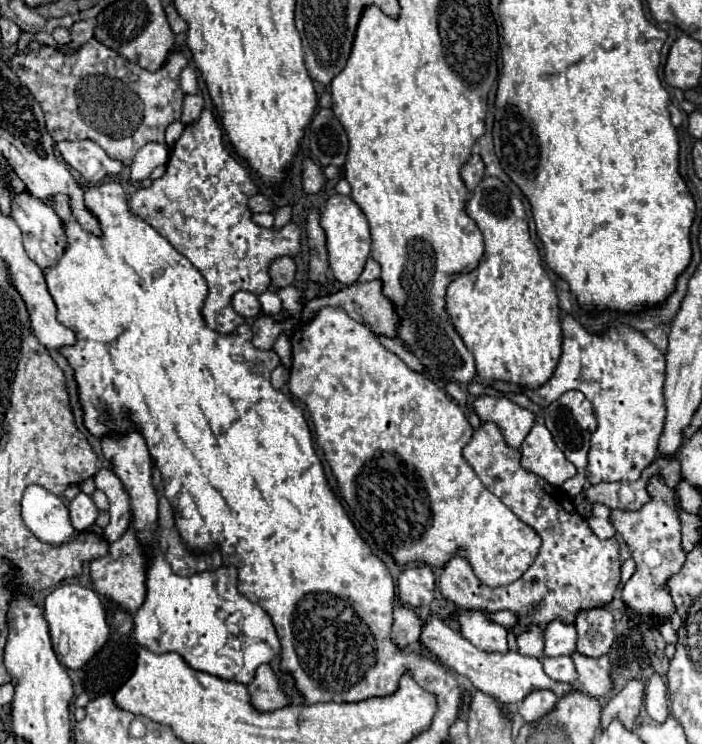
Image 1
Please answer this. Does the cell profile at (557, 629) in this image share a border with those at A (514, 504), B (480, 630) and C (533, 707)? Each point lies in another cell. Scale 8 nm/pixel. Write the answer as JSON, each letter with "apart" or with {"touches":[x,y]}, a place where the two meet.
{"A":{"touches":[559,619]},"B":"apart","C":"apart"}

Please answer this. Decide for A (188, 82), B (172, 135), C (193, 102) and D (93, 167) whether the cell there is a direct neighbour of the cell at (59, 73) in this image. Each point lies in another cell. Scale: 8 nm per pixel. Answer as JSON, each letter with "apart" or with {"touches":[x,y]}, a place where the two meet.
{"A":{"touches":[179,79]},"B":{"touches":[166,127]},"C":{"touches":[182,106]},"D":{"touches":[95,143]}}

